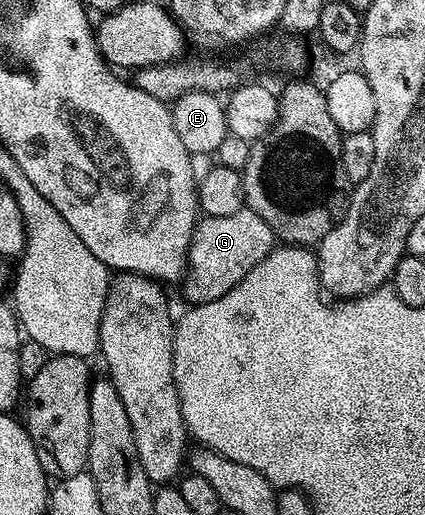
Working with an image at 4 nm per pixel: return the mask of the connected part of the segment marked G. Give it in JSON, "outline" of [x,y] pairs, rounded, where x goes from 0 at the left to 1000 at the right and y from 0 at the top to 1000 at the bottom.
{"outline":[[[574,400],[553,416],[466,425],[445,474],[440,530],[431,540],[438,584],[482,590],[489,583],[525,579],[525,571],[553,557],[645,480],[647,460],[628,431]]]}

